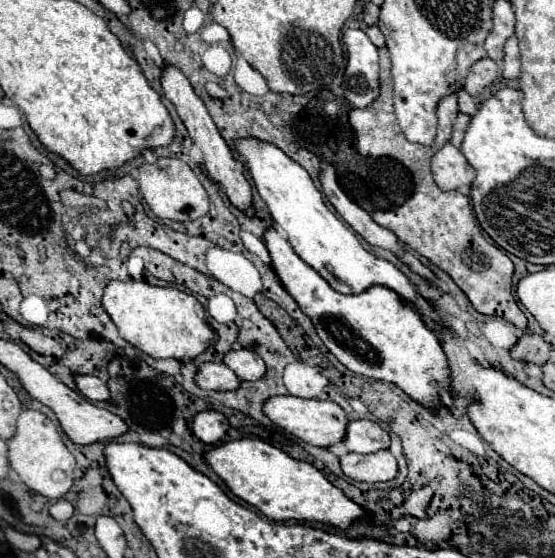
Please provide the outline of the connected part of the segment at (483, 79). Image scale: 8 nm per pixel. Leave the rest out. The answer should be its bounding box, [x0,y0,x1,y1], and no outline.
[464,58,498,96]

